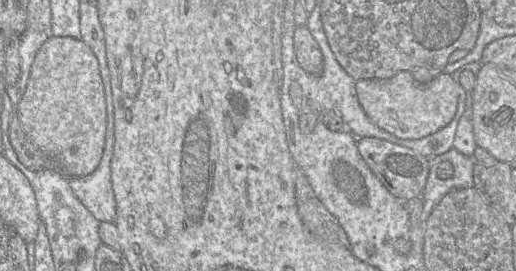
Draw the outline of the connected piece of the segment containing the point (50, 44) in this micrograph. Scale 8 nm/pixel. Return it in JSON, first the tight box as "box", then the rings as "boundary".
{"box":[16,36,106,178],"boundary":[[[52,36],[42,44],[16,111],[27,136],[66,178],[85,176],[99,165],[106,136],[106,100],[98,60],[82,40]]]}

